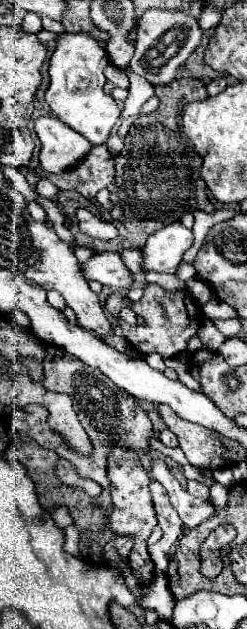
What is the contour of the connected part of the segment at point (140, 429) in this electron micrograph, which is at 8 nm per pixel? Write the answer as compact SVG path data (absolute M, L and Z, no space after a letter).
M76 361L76 375L44 375L44 387L50 391L62 391L68 393L74 401L74 411L78 413L78 419L82 423L82 427L86 429L92 445L94 445L94 455L90 459L80 459L76 457L70 449L64 447L64 443L60 441L46 441L46 433L42 433L42 427L30 427L30 425L42 425L40 417L28 417L28 407L24 407L24 427L20 429L24 435L28 435L30 439L34 439L38 445L52 449L54 453L58 453L58 457L68 459L78 475L94 479L96 483L100 483L104 489L110 487L108 485L108 455L112 451L112 447L126 447L132 449L136 453L148 453L152 451L150 447L150 439L154 437L154 429L152 429L152 421L148 419L148 415L142 411L142 407L138 405L138 401L116 387L116 383L112 383L106 375L102 375L98 369L86 367L82 361Z

